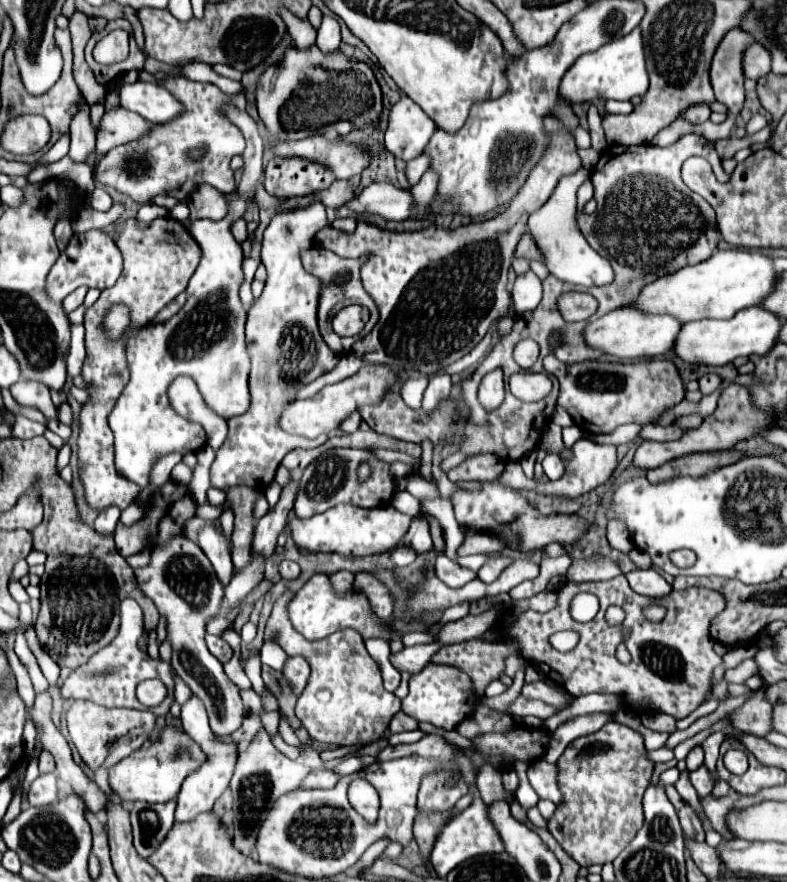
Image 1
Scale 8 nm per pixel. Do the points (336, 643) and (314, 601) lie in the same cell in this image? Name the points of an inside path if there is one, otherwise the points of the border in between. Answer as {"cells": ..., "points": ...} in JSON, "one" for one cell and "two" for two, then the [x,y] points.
{"cells":"two","points":[[300,634],[303,635],[305,640],[317,641],[335,632],[352,628],[361,634],[364,642]]}

